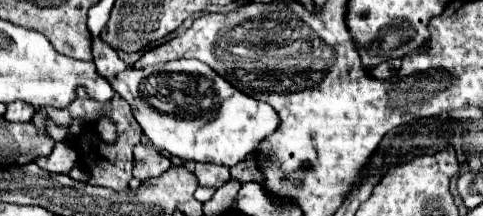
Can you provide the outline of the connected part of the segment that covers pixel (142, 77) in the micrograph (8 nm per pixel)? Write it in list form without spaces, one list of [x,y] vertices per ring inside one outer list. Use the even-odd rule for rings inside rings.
[[[100,38],[92,40],[92,54],[98,74],[108,78],[112,88],[130,104],[136,122],[150,138],[150,142],[184,162],[212,162],[234,166],[252,154],[258,144],[278,128],[278,114],[274,114],[274,108],[270,108],[266,102],[242,94],[200,60],[172,60],[164,64],[152,64],[142,70],[122,62],[116,50],[110,50],[110,46],[106,46],[106,42]]]

